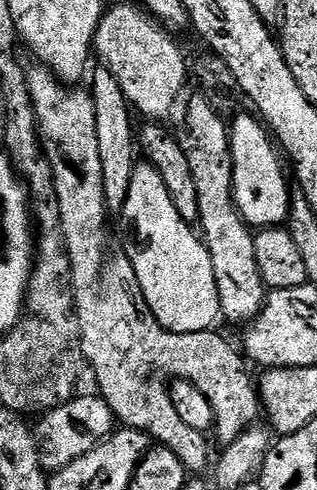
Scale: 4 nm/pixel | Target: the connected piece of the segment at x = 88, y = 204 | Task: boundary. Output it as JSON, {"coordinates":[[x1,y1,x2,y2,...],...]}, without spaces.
{"coordinates":[[40,64,30,65,25,71,25,79,27,80,27,88,31,96,31,104,33,105,33,112,37,117,37,132,41,135,41,147,45,149,47,160,51,164,51,172,55,180,55,192,59,196,59,216,61,217,61,231,63,232,63,240,67,244,67,256,71,260,71,288,73,289,73,311,77,314,77,329,81,335,81,352,84,361,89,361,89,366,93,369,93,374,97,377,96,389,99,391,100,397,104,398,105,403,111,408,114,419,121,423,124,427,130,430,143,431,150,439,156,443,167,447,175,456,179,457,183,464,186,473,201,474,209,462,209,448,205,440,206,435,195,428,188,427,180,415,176,414,175,404,171,402,169,396,169,383,172,379,191,380,191,384,195,384,195,388,199,388,199,392,203,392,203,396,207,396,207,400,211,406,213,413,213,425,215,427,215,434,222,438,222,443,228,444,240,436,245,429,254,425,254,422,259,416,259,390,254,385,255,378,249,375,250,367,247,365,246,359,243,357,242,351,237,350,233,346,228,346,223,339,217,335,213,330,204,330,203,332,191,332,190,334,176,334,170,330,162,330,159,320,151,312,151,308,145,302,143,292,139,288,139,276,135,276,135,268,131,264,129,255,125,253,124,249,113,247,113,242,109,239,109,230,105,227,105,217,107,211,105,208,105,197,103,196,103,164,99,161,99,139,95,133,95,106,93,104,93,95,88,89,77,90,81,88,74,88,72,85,59,81,53,72]]}

